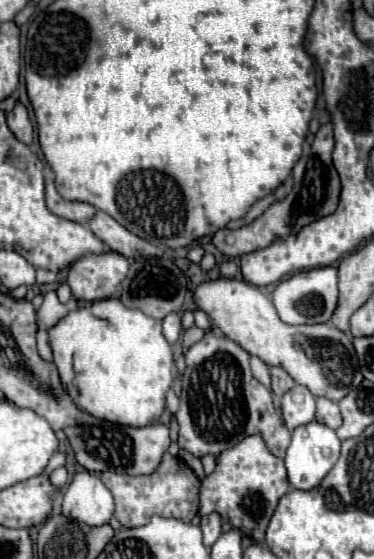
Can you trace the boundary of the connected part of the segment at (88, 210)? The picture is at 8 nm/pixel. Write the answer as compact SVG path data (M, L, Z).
M47 169L45 175L45 197L47 197L47 207L51 213L55 213L57 217L63 217L67 221L75 221L75 223L87 223L89 217L93 217L93 213L97 213L97 209L89 203L79 203L79 201L67 201L63 199L53 183L53 173Z

